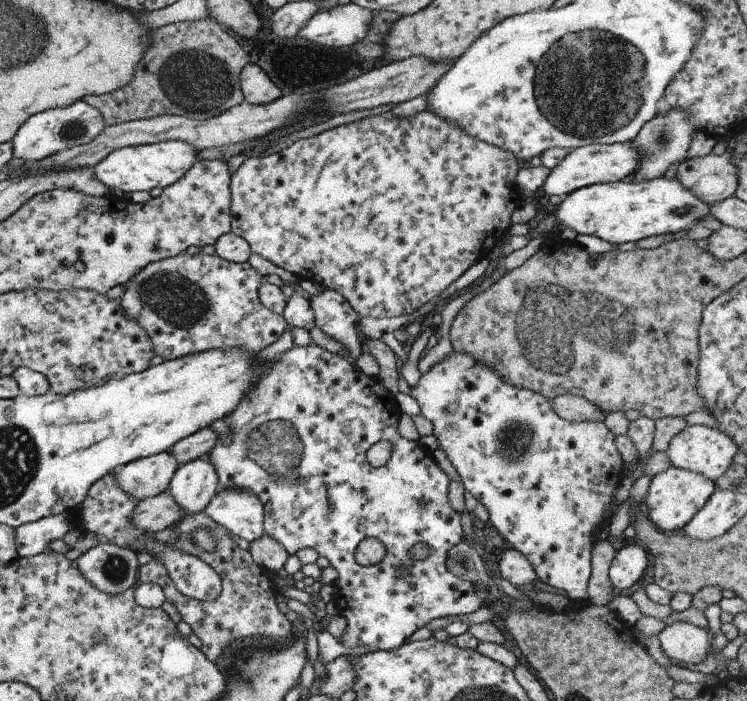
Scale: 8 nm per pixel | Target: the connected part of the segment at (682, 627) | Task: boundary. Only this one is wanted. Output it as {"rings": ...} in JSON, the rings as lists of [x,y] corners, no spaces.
{"rings":[[[674,622],[665,626],[656,638],[662,651],[676,662],[700,664],[709,654],[715,654],[721,668],[728,660],[721,651],[714,652],[708,626],[704,629],[686,622]]]}

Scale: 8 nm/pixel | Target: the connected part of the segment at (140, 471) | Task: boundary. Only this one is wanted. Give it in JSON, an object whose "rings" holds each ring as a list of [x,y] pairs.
{"rings":[[[164,451],[125,464],[115,471],[116,482],[124,492],[141,501],[166,491],[179,466],[172,452]]]}

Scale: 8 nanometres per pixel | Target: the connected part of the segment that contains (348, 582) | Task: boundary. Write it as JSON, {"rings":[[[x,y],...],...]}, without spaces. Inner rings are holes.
{"rings":[[[324,289],[318,296],[310,297],[310,306],[314,310],[314,316],[316,316],[316,326],[332,340],[340,342],[346,350],[346,354],[332,354],[329,348],[318,346],[316,343],[310,344],[310,346],[299,347],[294,345],[289,351],[286,351],[279,358],[275,358],[272,361],[272,366],[268,370],[264,370],[258,378],[258,382],[248,390],[248,394],[240,400],[238,408],[234,408],[232,412],[224,419],[227,426],[229,427],[229,434],[232,437],[232,442],[228,446],[224,446],[221,443],[216,444],[214,450],[210,451],[208,455],[212,466],[216,468],[216,474],[218,474],[220,489],[223,488],[240,488],[240,490],[250,490],[254,492],[260,502],[262,502],[264,510],[263,527],[265,534],[272,536],[276,542],[280,542],[286,549],[289,555],[295,555],[298,550],[302,548],[314,548],[318,553],[318,556],[324,556],[330,562],[332,566],[338,572],[338,578],[334,581],[337,592],[338,608],[340,609],[340,615],[346,618],[346,628],[344,629],[343,635],[340,638],[340,642],[346,646],[346,648],[355,648],[358,646],[367,646],[372,651],[389,651],[396,650],[400,646],[409,642],[409,638],[414,632],[426,624],[430,624],[436,618],[444,618],[445,616],[464,616],[464,614],[472,614],[476,612],[478,608],[482,607],[482,600],[478,598],[478,594],[474,592],[474,585],[471,582],[466,582],[454,576],[447,567],[448,552],[454,546],[462,541],[462,525],[460,524],[460,515],[448,502],[448,486],[450,485],[450,479],[440,466],[434,461],[434,457],[431,451],[428,451],[420,442],[414,442],[400,436],[398,432],[398,423],[400,422],[401,411],[399,410],[398,402],[396,402],[395,395],[392,394],[387,388],[382,386],[382,383],[376,377],[367,376],[361,369],[356,365],[356,360],[360,354],[365,350],[363,343],[362,334],[358,328],[358,316],[348,300],[335,290]],[[387,440],[391,443],[392,452],[390,459],[384,466],[375,468],[366,459],[366,452],[370,449],[370,446],[382,441]],[[363,538],[378,538],[384,548],[386,548],[386,556],[382,562],[378,562],[372,566],[360,566],[356,562],[355,554],[358,544],[362,542]],[[414,544],[428,544],[430,546],[430,556],[425,560],[412,560],[410,558],[410,550]],[[400,566],[406,566],[410,570],[408,576],[396,576],[396,570]]]}

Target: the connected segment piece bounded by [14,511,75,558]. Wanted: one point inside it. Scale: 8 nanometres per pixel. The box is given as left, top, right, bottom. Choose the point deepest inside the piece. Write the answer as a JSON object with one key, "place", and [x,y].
{"place":[33,538]}

